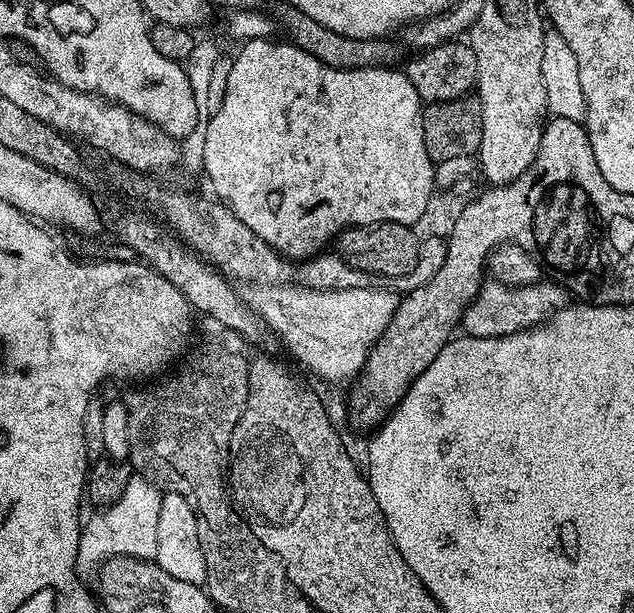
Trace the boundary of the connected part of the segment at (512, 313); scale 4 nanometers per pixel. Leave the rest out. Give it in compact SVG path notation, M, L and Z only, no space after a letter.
M489 279L480 287L471 306L464 311L462 328L467 335L478 338L498 338L515 332L527 332L551 320L569 300L569 293L555 282L541 282L531 288L509 288L507 284Z

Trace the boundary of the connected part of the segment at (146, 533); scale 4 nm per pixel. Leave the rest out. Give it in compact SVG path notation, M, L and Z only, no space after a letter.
M133 475L116 501L93 511L93 516L83 521L75 559L100 565L117 558L151 561L158 550L158 513L161 506L161 489L144 477Z

